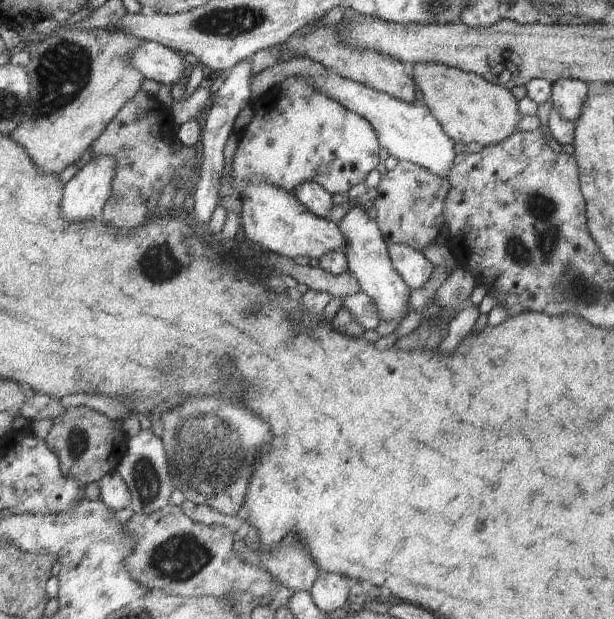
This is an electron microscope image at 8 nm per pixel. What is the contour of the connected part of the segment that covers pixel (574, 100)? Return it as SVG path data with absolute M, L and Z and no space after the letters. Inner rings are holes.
M561 78L552 82L552 103L561 115L573 123L580 116L580 109L587 91L587 84L575 78Z

